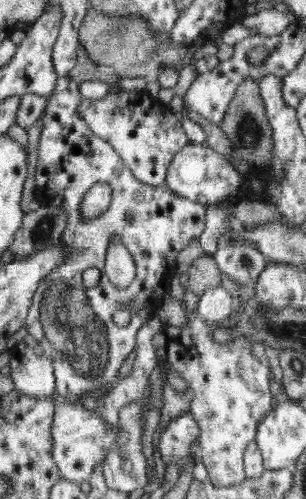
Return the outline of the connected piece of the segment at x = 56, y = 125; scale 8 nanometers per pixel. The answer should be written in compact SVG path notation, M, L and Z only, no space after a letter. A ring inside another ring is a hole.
M69 75L59 76L45 107L46 118L38 143L35 174L35 181L38 183L35 195L42 201L42 205L54 207L54 210L61 210L67 215L67 224L59 237L59 243L65 247L65 259L39 281L38 291L31 299L25 321L28 333L42 348L42 357L47 359L53 368L56 382L54 396L59 395L63 403L75 403L79 398L91 397L90 394L95 390L102 391L104 399L120 381L117 377L118 369L126 361L128 354L136 348L136 338L142 335L140 327L154 315L158 316L158 310L168 298L170 281L179 270L178 253L186 249L192 239L200 237L206 223L205 206L177 197L165 185L145 185L134 177L118 153L104 138L94 134L84 122L84 118L78 112L84 98L79 88L80 85ZM96 183L108 184L112 188L112 201L100 217L85 219L79 213L79 205L84 194ZM114 234L122 238L122 244L128 248L136 264L136 277L127 288L114 286L105 272L106 250L109 239ZM88 267L96 267L101 273L100 283L94 289L87 289L82 282L82 273ZM118 307L130 310L130 323L125 328L114 325L112 321L112 314Z

